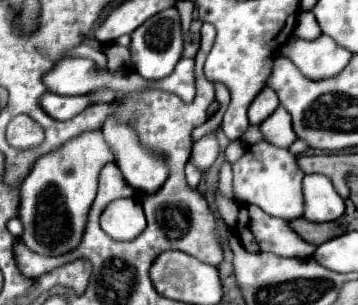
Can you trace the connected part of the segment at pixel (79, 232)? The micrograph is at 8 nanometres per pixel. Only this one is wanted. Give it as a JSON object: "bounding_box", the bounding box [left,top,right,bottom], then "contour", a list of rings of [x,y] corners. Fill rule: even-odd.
{"bounding_box":[18,131,116,257],"contour":[[[100,131],[84,133],[54,153],[42,155],[20,187],[18,219],[24,225],[22,241],[34,253],[58,257],[76,249],[84,237],[88,213],[96,197],[98,173],[104,163],[116,161]]]}

